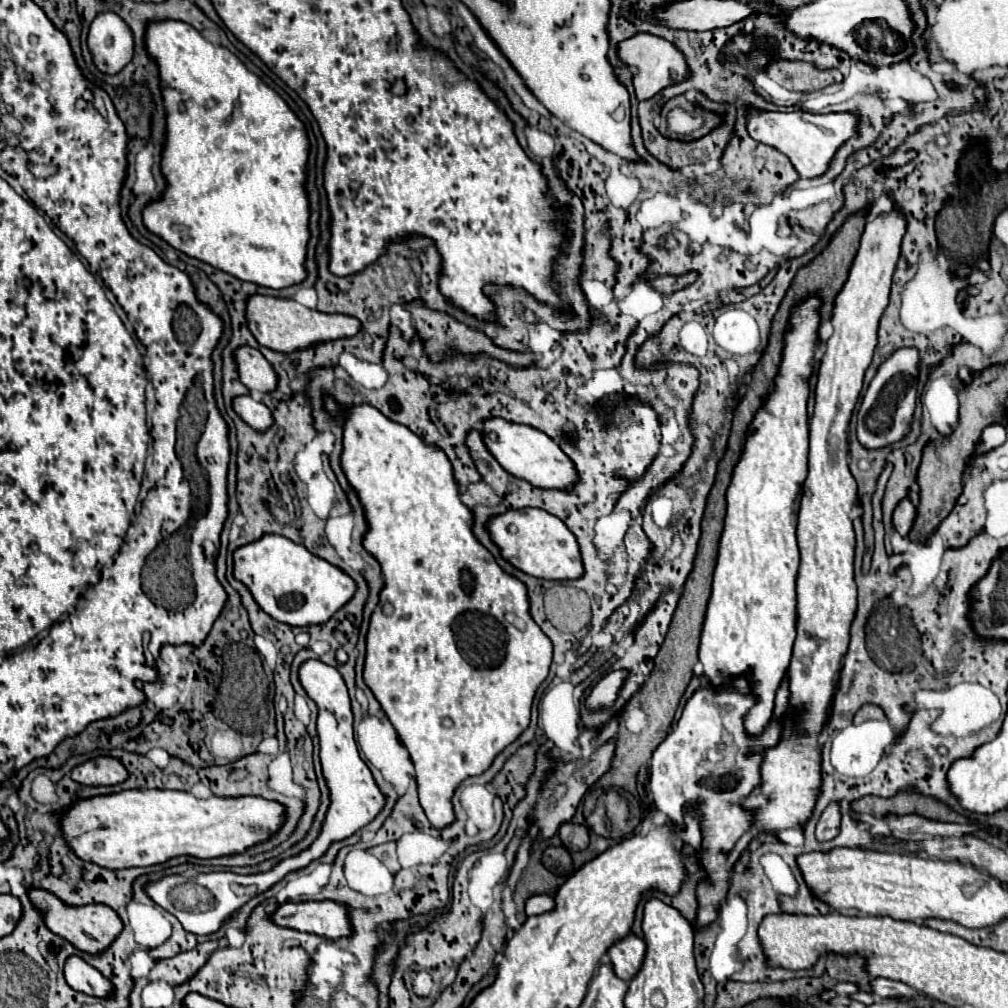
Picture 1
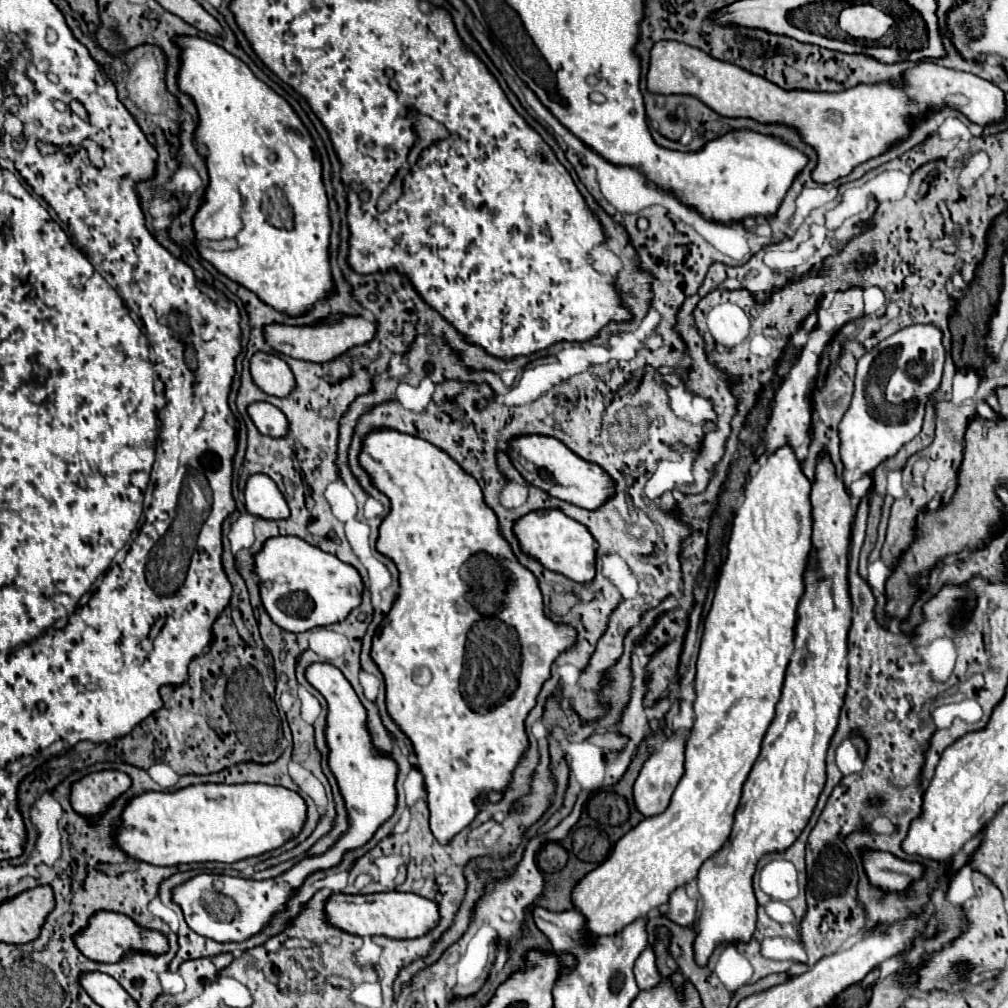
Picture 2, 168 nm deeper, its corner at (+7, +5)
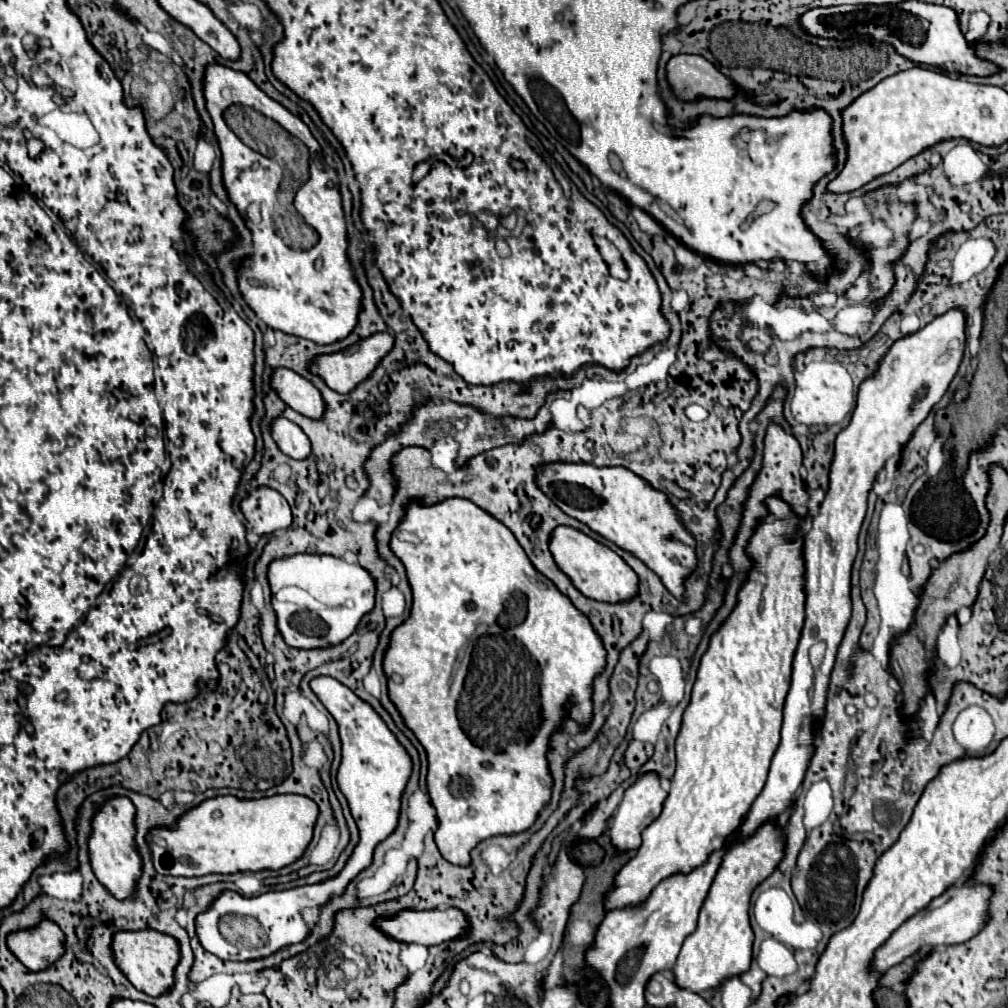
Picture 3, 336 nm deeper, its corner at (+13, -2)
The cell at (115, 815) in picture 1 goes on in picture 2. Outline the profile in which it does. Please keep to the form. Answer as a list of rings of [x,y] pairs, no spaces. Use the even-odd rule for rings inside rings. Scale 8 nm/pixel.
[[[210,783],[208,785],[190,785],[190,787],[184,787],[178,791],[150,791],[150,793],[132,797],[120,815],[120,825],[118,825],[118,833],[114,833],[114,841],[118,841],[118,849],[122,849],[122,853],[130,853],[130,857],[134,857],[136,861],[146,861],[150,865],[178,865],[178,863],[206,863],[206,861],[234,863],[234,861],[240,861],[240,859],[246,859],[252,855],[260,855],[260,853],[278,849],[282,843],[286,843],[288,839],[292,839],[300,833],[304,819],[306,819],[304,799],[298,793],[278,787],[278,785],[262,785],[262,783],[256,783],[256,785],[248,785],[248,783],[246,785],[210,785]]]

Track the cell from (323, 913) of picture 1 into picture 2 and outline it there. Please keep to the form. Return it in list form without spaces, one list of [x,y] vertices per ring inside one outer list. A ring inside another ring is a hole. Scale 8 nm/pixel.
[[[372,893],[372,895],[344,895],[326,899],[326,917],[330,917],[330,925],[338,925],[344,933],[358,937],[384,935],[392,939],[412,939],[424,935],[438,923],[438,905],[414,893]]]

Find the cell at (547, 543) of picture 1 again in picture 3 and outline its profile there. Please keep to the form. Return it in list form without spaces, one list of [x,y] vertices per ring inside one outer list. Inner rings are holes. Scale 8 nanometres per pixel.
[[[560,526],[552,532],[552,540],[550,540],[550,550],[552,556],[556,560],[556,564],[560,566],[560,570],[570,576],[572,584],[588,598],[598,600],[598,602],[608,602],[608,604],[616,604],[616,602],[628,602],[632,598],[638,596],[638,576],[636,572],[608,546],[592,540],[590,536],[582,534],[580,530],[568,528],[568,526]]]

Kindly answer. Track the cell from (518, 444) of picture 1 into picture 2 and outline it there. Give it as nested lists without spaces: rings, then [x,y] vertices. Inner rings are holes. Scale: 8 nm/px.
[[[542,435],[514,437],[510,439],[506,453],[512,465],[530,485],[546,491],[552,497],[568,501],[572,505],[578,505],[584,509],[596,509],[614,495],[614,481],[604,473],[604,469],[580,459],[554,437],[542,437]]]

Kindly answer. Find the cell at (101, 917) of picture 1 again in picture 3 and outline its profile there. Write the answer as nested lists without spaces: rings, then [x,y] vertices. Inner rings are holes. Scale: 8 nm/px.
[[[156,930],[140,932],[116,932],[112,950],[118,968],[128,976],[128,980],[148,996],[162,996],[174,984],[174,970],[180,964],[180,946],[174,936],[160,934]]]

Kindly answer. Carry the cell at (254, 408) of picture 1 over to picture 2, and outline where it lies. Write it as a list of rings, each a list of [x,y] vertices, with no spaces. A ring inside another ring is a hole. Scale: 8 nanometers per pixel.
[[[258,401],[254,405],[248,405],[248,415],[262,435],[284,437],[288,431],[288,423],[286,423],[284,413],[270,403]]]

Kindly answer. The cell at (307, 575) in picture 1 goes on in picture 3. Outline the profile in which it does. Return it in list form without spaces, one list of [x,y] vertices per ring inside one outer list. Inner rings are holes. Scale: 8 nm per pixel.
[[[296,554],[290,558],[274,560],[268,570],[268,580],[272,592],[278,592],[284,586],[298,586],[306,590],[310,596],[320,598],[320,604],[324,604],[324,608],[320,610],[304,610],[272,598],[272,606],[278,614],[278,630],[282,632],[286,644],[302,650],[342,644],[348,636],[354,634],[362,616],[366,616],[374,608],[376,600],[376,580],[370,576],[370,572],[360,564],[348,564],[344,558],[336,556]],[[346,600],[352,600],[354,606],[344,606]]]

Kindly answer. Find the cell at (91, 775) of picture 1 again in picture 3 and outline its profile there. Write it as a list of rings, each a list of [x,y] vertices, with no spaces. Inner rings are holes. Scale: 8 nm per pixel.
[[[112,798],[94,818],[94,832],[90,836],[90,862],[100,884],[118,900],[134,898],[136,886],[142,876],[142,856],[136,848],[136,808],[128,798]]]

